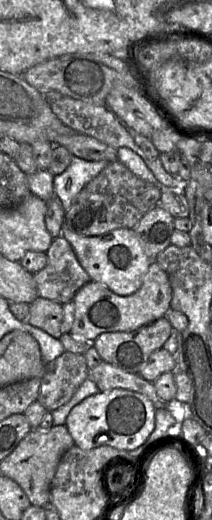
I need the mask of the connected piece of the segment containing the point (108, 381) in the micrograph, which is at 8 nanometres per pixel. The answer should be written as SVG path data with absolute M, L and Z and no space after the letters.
M102 362L88 372L88 379L93 381L100 391L126 389L146 396L155 409L166 409L166 402L157 397L153 382L146 381L139 374L126 372L109 363Z

